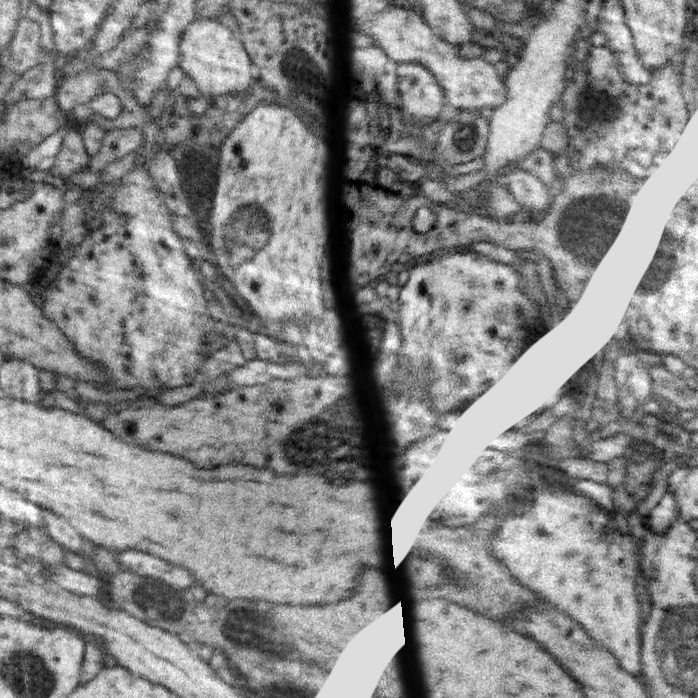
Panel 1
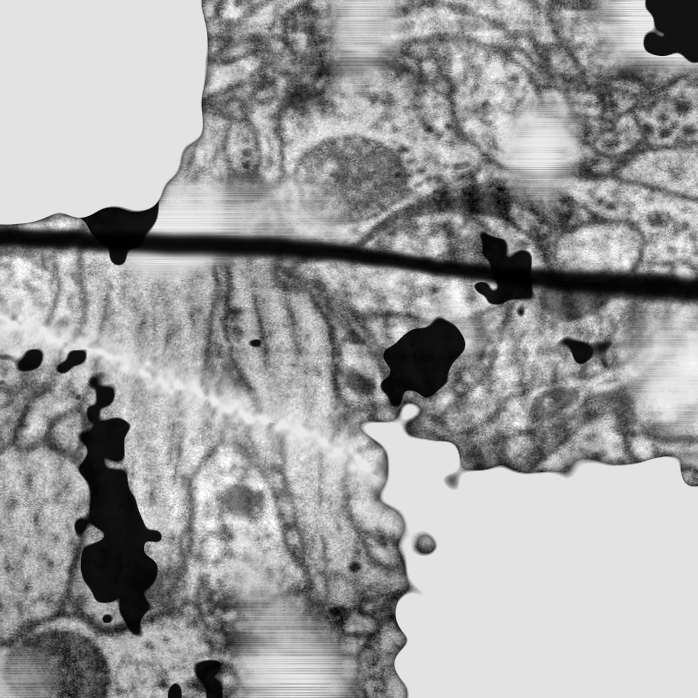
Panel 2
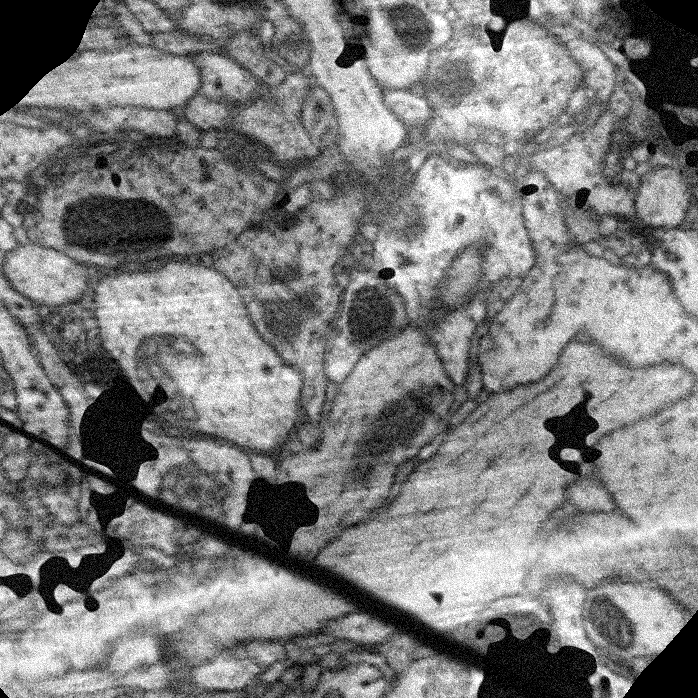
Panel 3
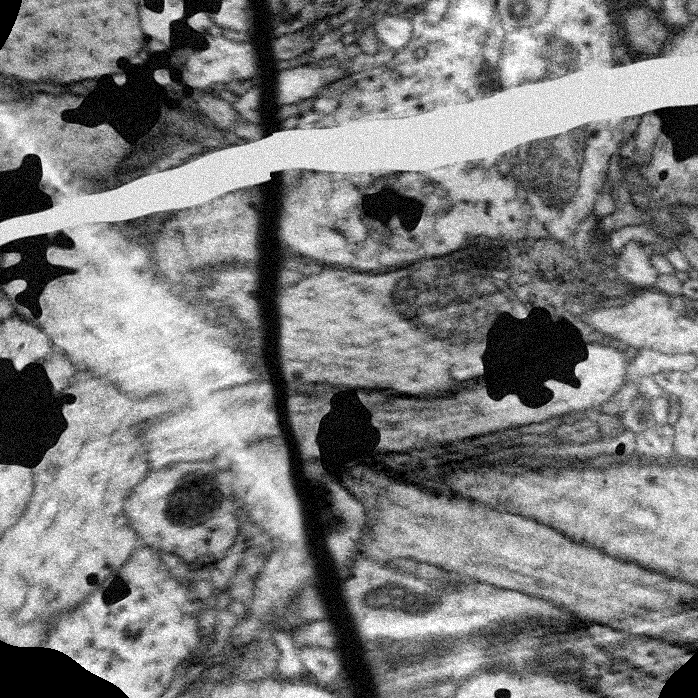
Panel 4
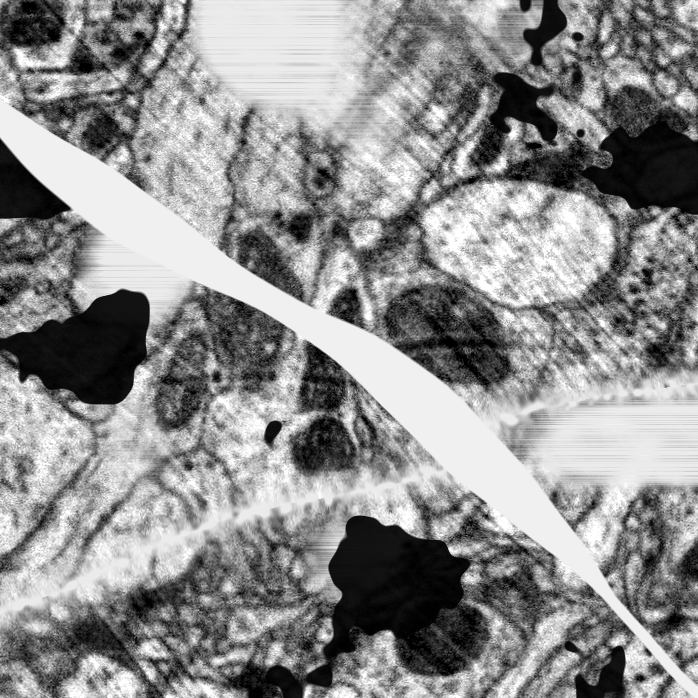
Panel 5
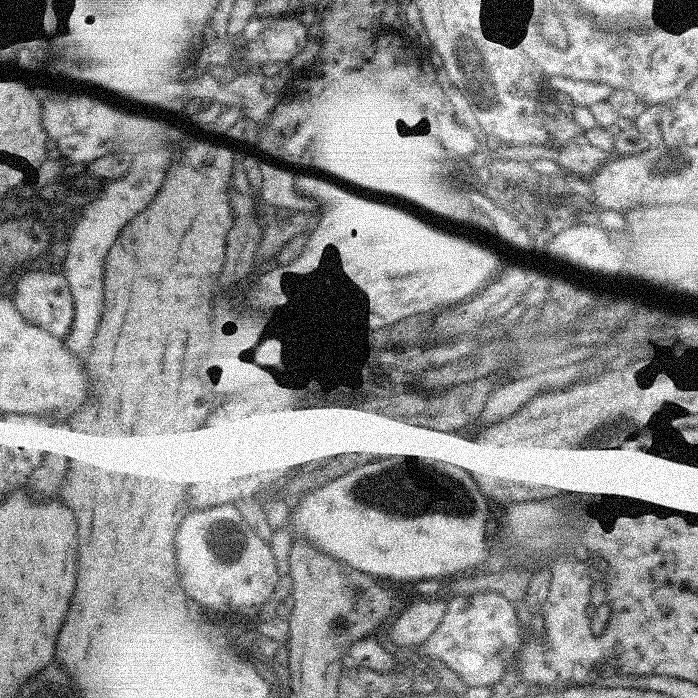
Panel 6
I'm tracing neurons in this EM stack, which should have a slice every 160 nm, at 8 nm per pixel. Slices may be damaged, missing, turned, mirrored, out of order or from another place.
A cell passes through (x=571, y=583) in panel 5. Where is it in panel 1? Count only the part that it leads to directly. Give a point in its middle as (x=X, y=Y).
(x=469, y=82)

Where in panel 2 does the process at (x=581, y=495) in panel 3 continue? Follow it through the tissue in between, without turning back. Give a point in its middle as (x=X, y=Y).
(x=68, y=434)

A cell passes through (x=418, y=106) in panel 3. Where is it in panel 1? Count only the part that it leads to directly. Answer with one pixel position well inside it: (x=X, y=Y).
(x=526, y=187)

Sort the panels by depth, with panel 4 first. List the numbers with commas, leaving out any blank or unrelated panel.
4, 6, 2, 3, 1, 5

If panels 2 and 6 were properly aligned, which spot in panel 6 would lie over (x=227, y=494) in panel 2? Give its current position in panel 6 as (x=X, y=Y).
(x=218, y=523)

